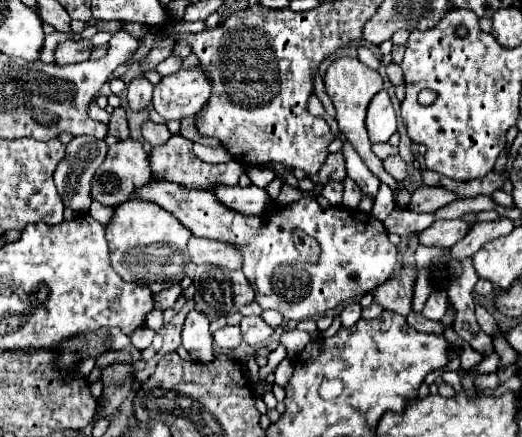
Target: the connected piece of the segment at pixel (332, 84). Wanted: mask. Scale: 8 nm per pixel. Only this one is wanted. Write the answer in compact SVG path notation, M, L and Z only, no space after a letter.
M343 56L343 58L337 58L337 60L329 66L323 82L325 82L325 90L327 90L329 98L331 98L333 104L335 104L335 110L337 110L337 118L335 118L335 120L337 120L341 132L343 132L345 138L351 142L351 146L359 152L359 156L363 158L363 162L373 170L373 174L375 174L383 184L387 184L387 186L395 192L395 190L397 190L397 182L395 182L395 178L393 178L391 174L387 174L387 170L383 168L381 160L371 152L371 142L369 142L367 128L365 128L367 106L369 106L371 98L383 88L383 78L381 78L381 74L379 74L377 70L367 68L367 66L361 64L357 58Z

